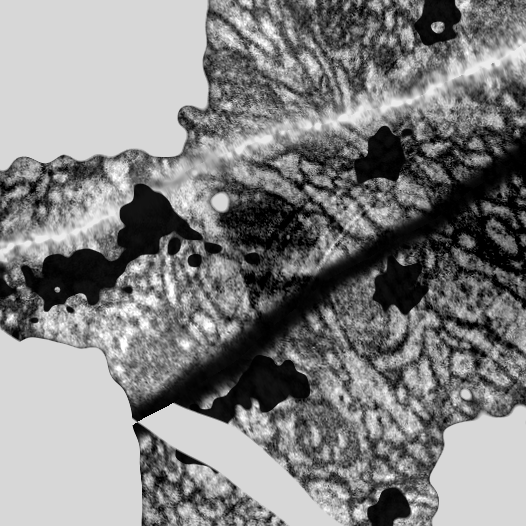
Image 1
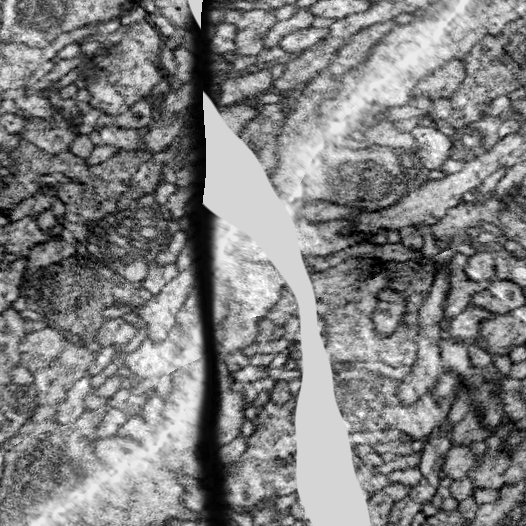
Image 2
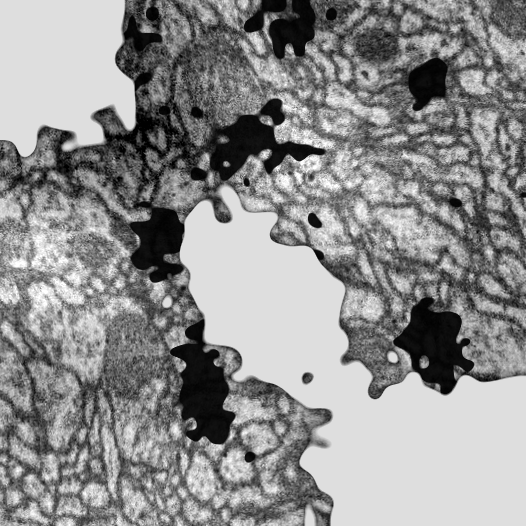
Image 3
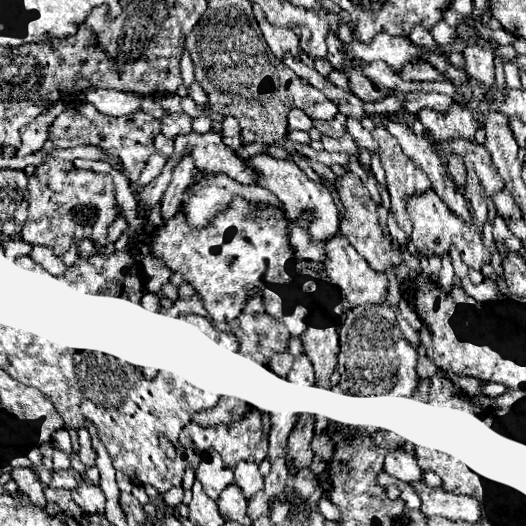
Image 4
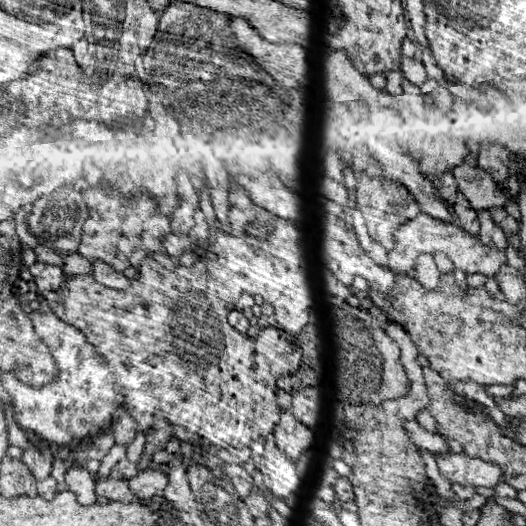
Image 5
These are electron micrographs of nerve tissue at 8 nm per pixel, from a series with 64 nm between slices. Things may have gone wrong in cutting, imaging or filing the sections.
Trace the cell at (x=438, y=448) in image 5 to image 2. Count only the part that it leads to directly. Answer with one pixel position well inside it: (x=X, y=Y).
(x=434, y=147)

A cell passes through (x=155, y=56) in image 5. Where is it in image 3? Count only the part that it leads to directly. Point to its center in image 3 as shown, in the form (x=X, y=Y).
(x=219, y=99)

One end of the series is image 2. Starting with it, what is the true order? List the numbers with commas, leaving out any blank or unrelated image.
2, 1, 3, 4, 5

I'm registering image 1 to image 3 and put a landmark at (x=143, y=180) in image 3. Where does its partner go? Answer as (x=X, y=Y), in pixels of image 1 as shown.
(x=157, y=167)

